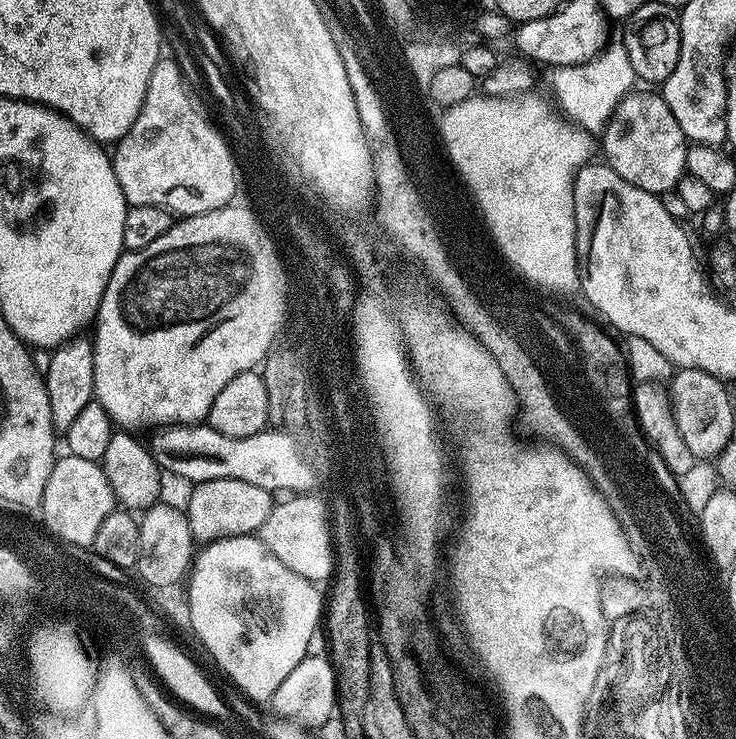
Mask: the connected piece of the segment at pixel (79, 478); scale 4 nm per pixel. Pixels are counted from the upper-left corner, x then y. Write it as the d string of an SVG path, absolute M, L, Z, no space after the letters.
M64 454L57 459L44 491L44 524L60 540L91 549L98 526L117 507L116 496L101 465L94 460Z

